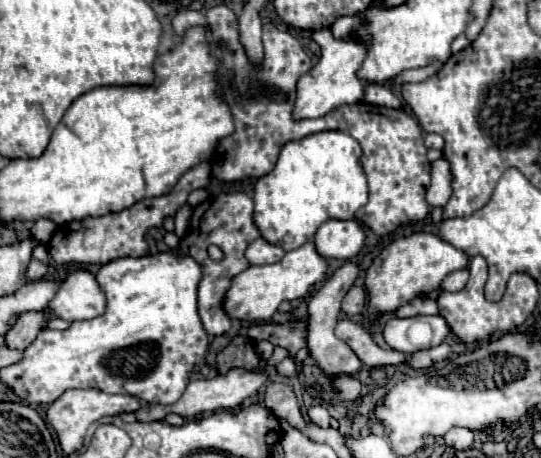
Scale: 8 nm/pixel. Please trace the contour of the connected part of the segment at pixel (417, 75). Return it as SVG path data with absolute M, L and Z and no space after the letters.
M431 62L429 66L423 66L423 68L405 70L399 76L395 76L395 82L399 82L399 84L405 84L405 82L423 82L425 78L437 74L439 68L441 68L441 62Z

